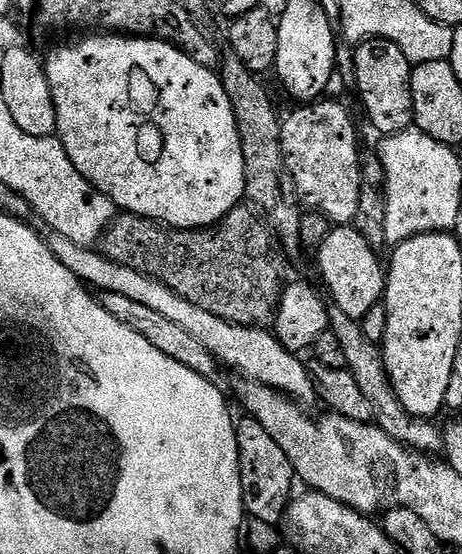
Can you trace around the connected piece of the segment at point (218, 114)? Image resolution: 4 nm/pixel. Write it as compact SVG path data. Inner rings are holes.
M91 32L88 38L79 38L68 46L59 46L48 58L45 58L45 69L49 88L53 92L53 104L57 108L57 128L55 134L61 140L65 152L69 152L69 160L73 160L73 168L97 188L120 211L147 218L173 230L203 230L220 223L231 210L244 201L245 160L241 152L241 136L237 128L237 120L233 112L233 104L229 104L229 96L225 96L223 79L215 74L203 62L194 62L185 51L173 44L162 42L159 38L146 36L128 36L118 32Z

